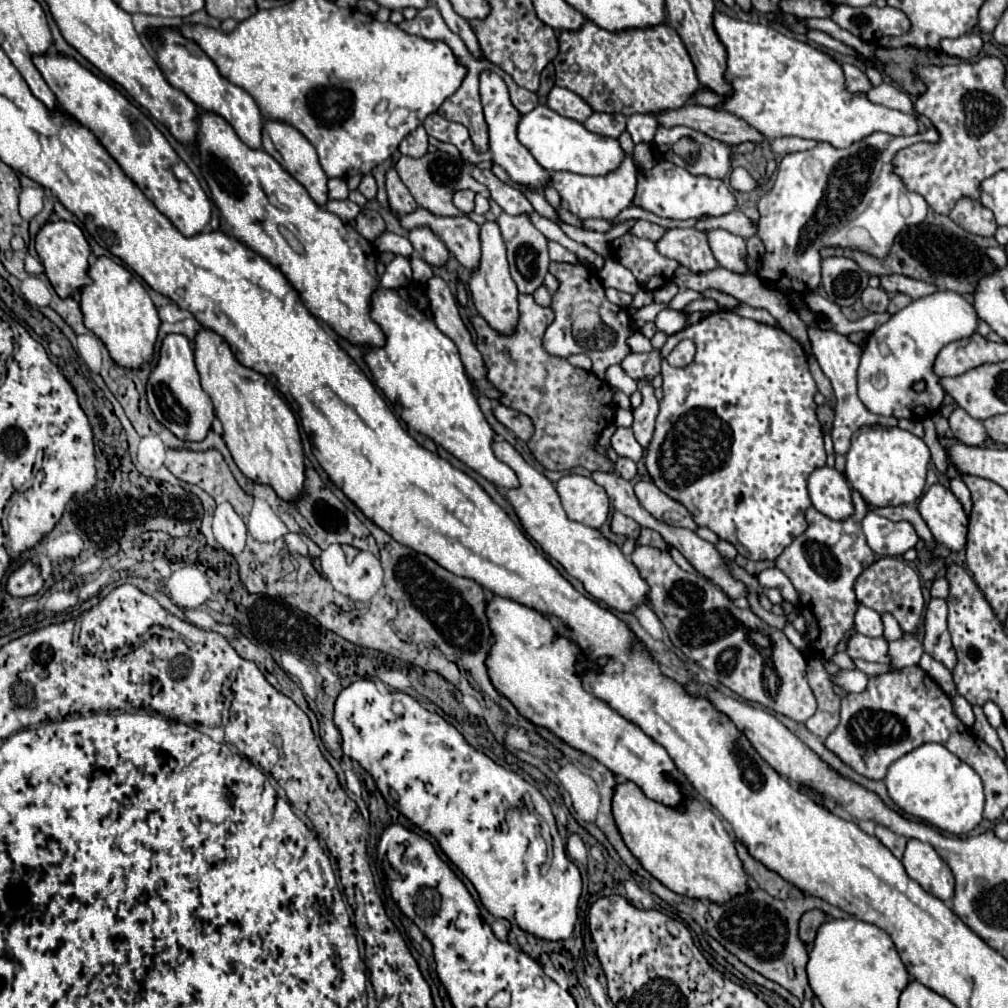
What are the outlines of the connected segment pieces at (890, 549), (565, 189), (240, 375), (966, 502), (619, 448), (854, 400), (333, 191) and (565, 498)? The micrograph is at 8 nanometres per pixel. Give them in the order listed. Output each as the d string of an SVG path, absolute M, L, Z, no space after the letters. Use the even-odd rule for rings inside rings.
M872 511L862 519L862 529L870 549L880 557L896 557L918 543L918 533L908 521L890 521Z
M624 131L618 137L618 141L620 141L622 149L626 151L626 159L616 171L612 171L608 175L588 177L588 175L578 175L578 173L568 173L568 171L552 173L552 187L558 189L558 193L562 197L562 207L568 209L572 215L576 215L580 219L594 217L594 219L608 219L610 221L632 203L634 193L636 193L636 167L632 161L634 143L632 143L632 137L628 131Z
M202 327L194 337L194 363L202 389L210 395L214 413L222 421L222 437L238 469L248 479L270 485L286 501L298 499L304 483L304 453L296 417L280 393L262 373L240 365L228 343L210 329Z
M960 477L950 479L950 489L952 489L952 493L960 499L960 503L962 503L962 505L964 505L964 509L966 509L966 513L970 513L970 507L972 507L970 491L968 491L968 487L962 483L962 479L960 479Z
M618 427L614 437L612 437L612 447L620 457L628 457L632 461L640 461L644 455L644 449L640 447L640 443L634 439L632 429L624 429Z
M820 325L808 327L808 339L810 339L810 351L818 361L818 365L822 367L824 375L830 379L836 395L836 407L834 407L836 417L834 417L834 429L832 429L834 451L846 455L850 447L850 437L854 431L858 431L864 425L884 425L884 417L870 413L856 393L856 369L862 357L862 345L852 343L848 335L840 335L834 329L820 329Z
M332 178L328 181L328 197L330 199L346 199L348 197L348 185L342 178Z
M564 475L556 483L556 491L560 495L568 519L594 529L598 529L608 519L610 511L608 495L590 477Z

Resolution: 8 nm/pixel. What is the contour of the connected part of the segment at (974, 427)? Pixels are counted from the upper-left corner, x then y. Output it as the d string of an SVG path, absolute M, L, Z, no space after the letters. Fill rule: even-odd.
M956 407L952 411L952 415L948 417L948 421L950 421L952 437L962 441L964 445L978 447L986 441L986 429L984 429L982 421L970 417L962 407Z

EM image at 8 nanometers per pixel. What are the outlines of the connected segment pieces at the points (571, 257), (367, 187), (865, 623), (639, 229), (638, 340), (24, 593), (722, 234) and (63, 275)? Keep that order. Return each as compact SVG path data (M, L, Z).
M550 241L550 243L548 243L548 251L550 251L550 259L552 259L552 261L580 263L580 261L578 261L578 257L576 257L574 253L570 253L568 249L564 249L562 245L558 245L558 243L554 243L554 241Z
M364 175L362 183L360 183L360 193L366 197L366 199L374 199L376 197L376 179L372 175Z
M858 605L856 617L854 617L854 627L858 633L868 635L868 637L880 637L884 631L880 615L866 605Z
M636 221L634 227L630 229L630 233L636 235L636 237L644 237L644 239L650 239L650 241L658 241L666 233L666 229L660 227L660 225L648 223L648 221Z
M636 331L636 333L628 339L628 345L630 345L630 349L632 349L634 353L640 353L640 351L642 351L642 353L644 353L644 351L650 353L650 351L652 351L650 341L648 341L640 331Z
M28 561L24 563L20 569L16 569L10 577L8 577L8 593L14 597L30 597L34 593L38 593L42 587L42 577L40 577L40 569Z
M708 229L706 237L708 237L708 245L712 249L714 259L722 267L726 267L734 273L746 273L748 271L748 267L744 263L746 241L742 237L732 235L724 229Z
M48 221L36 235L36 253L44 265L46 277L50 279L54 291L60 297L70 297L74 291L78 291L82 285L90 281L86 275L90 247L80 227L72 221Z

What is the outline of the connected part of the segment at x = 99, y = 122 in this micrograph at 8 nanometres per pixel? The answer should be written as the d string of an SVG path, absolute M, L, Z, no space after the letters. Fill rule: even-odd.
M64 53L32 55L32 61L42 73L50 91L56 95L60 107L96 135L96 139L116 159L122 171L160 209L160 213L164 213L174 223L174 227L182 235L192 237L210 223L212 205L200 181L178 157L178 153L158 131L152 119L146 117L136 105L132 105L126 95L122 95L108 81L88 71L74 57L68 57Z

